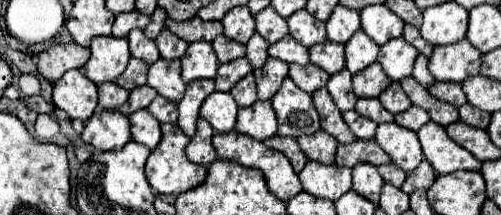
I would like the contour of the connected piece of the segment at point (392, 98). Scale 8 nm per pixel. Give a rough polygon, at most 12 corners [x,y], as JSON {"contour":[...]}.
{"contour":[[392,83],[378,99],[394,115],[412,105],[400,83]]}

